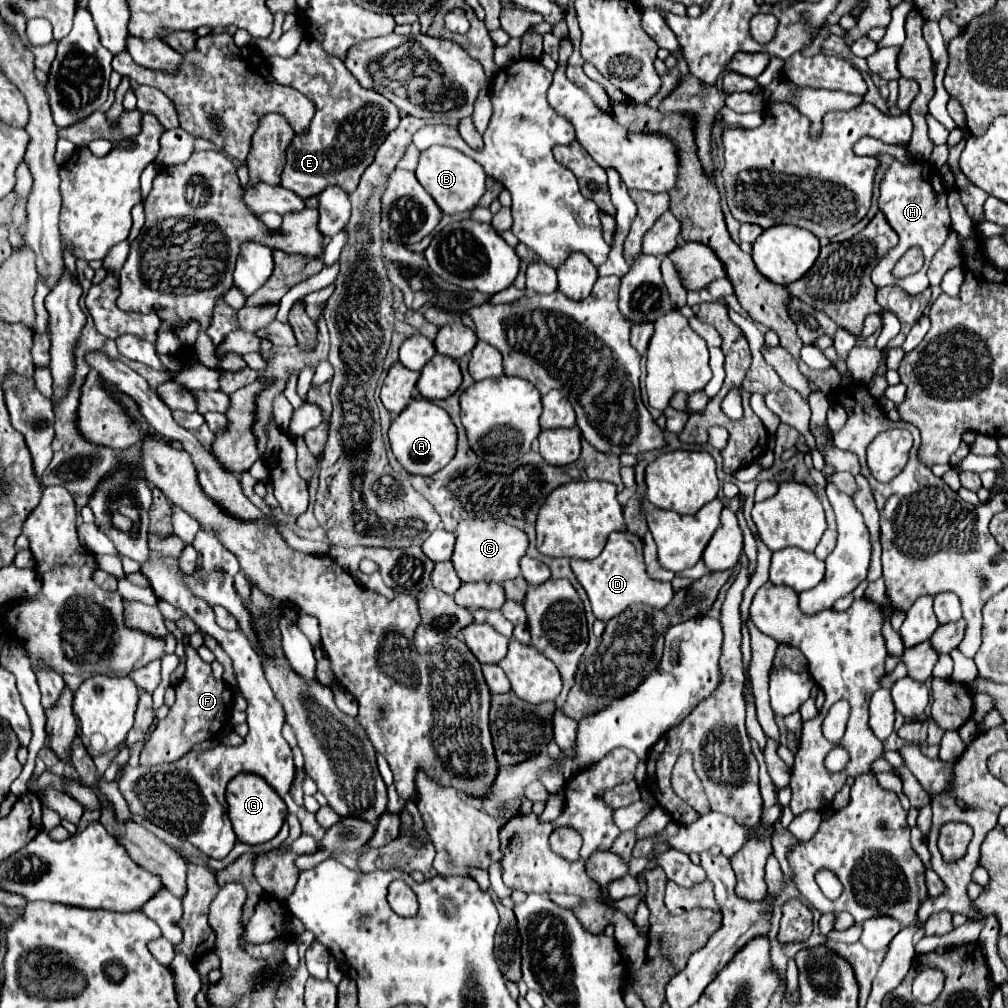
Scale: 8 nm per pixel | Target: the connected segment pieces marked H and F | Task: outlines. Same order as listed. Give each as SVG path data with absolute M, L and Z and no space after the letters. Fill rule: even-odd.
M894 159L894 163L888 167L888 171L886 171L882 183L880 183L878 207L884 213L886 221L890 223L890 227L898 233L900 241L898 241L898 245L892 251L888 251L886 257L882 257L878 261L878 267L872 271L872 283L878 289L886 287L886 285L898 285L906 293L918 295L918 293L922 293L922 291L926 291L930 287L926 271L930 267L930 261L932 261L934 253L944 245L944 241L946 241L946 237L950 233L950 213L948 213L948 205L946 205L946 191L944 191L942 183L940 183L940 191L934 189L936 175L938 175L936 171L934 173L930 171L930 163L928 161L900 163L900 161ZM910 247L920 247L924 251L926 269L922 269L916 275L906 277L906 279L892 277L892 267L906 253L906 249L910 249Z
M190 643L184 645L184 651L186 651L186 673L180 679L180 683L174 687L176 701L170 707L168 717L158 723L150 741L144 745L144 749L140 753L140 765L152 767L152 765L160 765L160 763L178 761L194 745L222 733L222 729L230 723L232 701L234 701L232 687L222 679L220 681L214 679L210 665L200 659L198 651Z

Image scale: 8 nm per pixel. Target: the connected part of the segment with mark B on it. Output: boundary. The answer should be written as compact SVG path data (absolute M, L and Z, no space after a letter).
M428 147L426 151L422 151L420 153L420 165L416 169L416 179L432 195L436 205L446 215L474 209L486 191L484 169L474 159L466 157L464 153L460 153L452 147Z

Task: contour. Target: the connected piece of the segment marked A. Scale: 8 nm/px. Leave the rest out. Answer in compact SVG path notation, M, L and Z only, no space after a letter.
M414 399L392 421L388 437L390 437L390 447L396 455L396 459L408 473L432 475L432 473L440 471L442 467L446 467L450 463L450 459L456 455L456 441L458 441L456 425L452 423L450 415L442 407L438 407L436 403L426 401L426 399Z

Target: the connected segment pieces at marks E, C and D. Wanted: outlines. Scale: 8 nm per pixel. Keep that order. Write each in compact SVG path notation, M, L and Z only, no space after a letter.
M302 39L298 51L288 59L270 57L268 67L280 85L298 89L316 107L308 131L294 135L286 149L286 165L282 169L280 183L302 199L318 195L328 185L338 185L346 193L352 193L358 187L360 175L368 163L372 163L376 147L400 121L396 105L384 95L364 89L344 63L326 53L316 39Z
M466 519L458 523L456 529L456 549L452 555L454 569L464 583L470 581L494 581L502 583L508 579L516 579L520 575L520 557L526 553L528 537L522 529L510 527L502 521L482 521L482 519Z
M616 531L608 535L606 547L596 559L592 561L572 559L570 561L570 567L578 583L588 593L596 619L606 623L634 603L648 603L652 607L664 607L666 603L670 603L672 593L674 593L672 585L664 581L654 581L652 577L648 577L646 567L644 567L642 549L644 549L644 543L638 535L632 535L630 531L622 531L622 533Z

